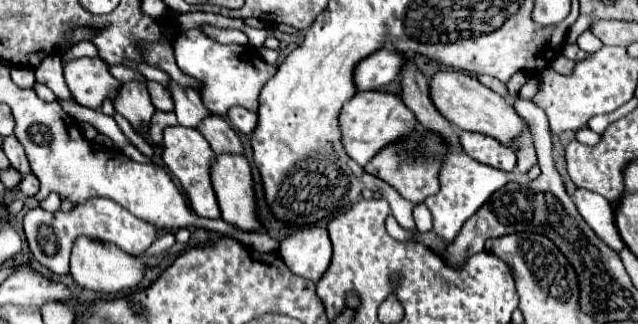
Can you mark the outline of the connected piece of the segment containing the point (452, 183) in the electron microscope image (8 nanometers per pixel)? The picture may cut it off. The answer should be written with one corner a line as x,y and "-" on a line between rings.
448,154
448,160
440,170
440,192
424,202
434,218
434,232
450,244
458,234
460,226
466,222
466,218
470,218
496,190
500,190
508,182
514,182
516,178
516,170
502,172
470,158
468,154

